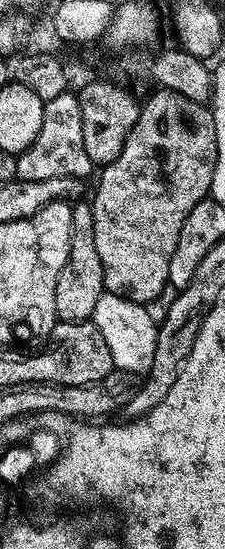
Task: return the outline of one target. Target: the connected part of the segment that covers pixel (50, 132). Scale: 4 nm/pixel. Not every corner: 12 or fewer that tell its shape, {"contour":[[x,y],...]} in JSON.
{"contour":[[72,91],[45,101],[39,138],[17,157],[17,179],[86,178]]}

